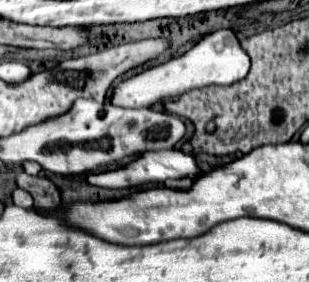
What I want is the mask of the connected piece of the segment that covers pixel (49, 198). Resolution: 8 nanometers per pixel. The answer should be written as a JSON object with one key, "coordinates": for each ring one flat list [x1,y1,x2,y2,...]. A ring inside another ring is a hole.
{"coordinates":[[20,171,16,175,16,183,18,187,26,189,34,197,34,209,38,211,48,213,48,211,58,209,58,205,62,203,56,185,46,177,30,177,24,171]]}

